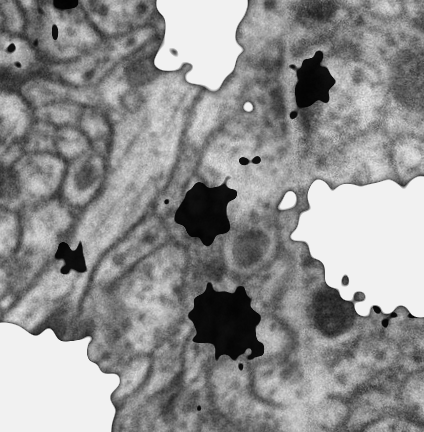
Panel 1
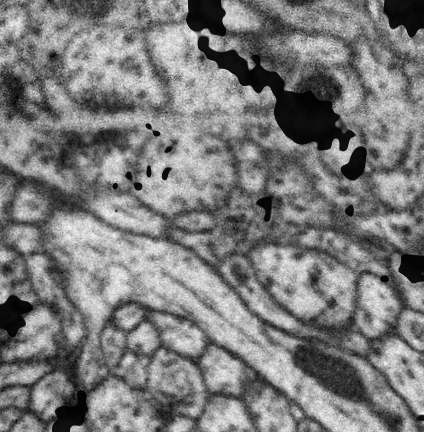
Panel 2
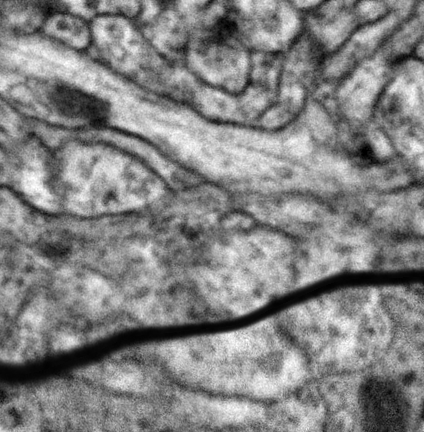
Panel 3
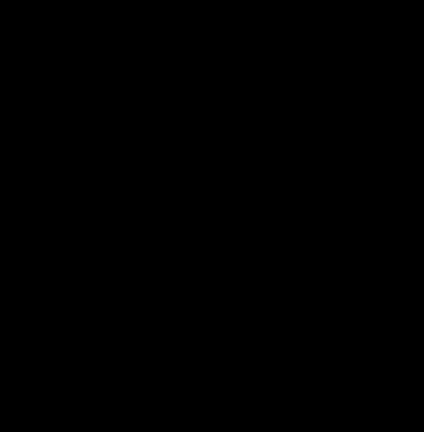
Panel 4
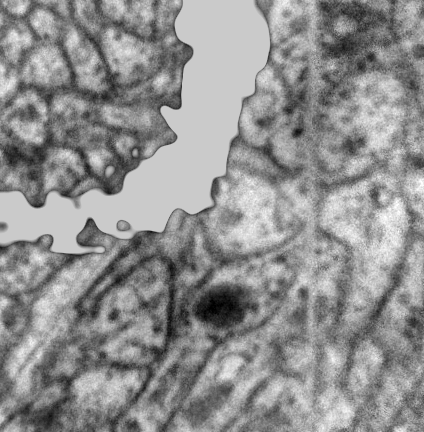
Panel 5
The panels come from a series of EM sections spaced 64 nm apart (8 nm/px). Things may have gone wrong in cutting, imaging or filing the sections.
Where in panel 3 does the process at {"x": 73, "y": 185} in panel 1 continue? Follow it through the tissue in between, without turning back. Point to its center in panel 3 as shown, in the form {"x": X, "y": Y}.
{"x": 224, "y": 107}

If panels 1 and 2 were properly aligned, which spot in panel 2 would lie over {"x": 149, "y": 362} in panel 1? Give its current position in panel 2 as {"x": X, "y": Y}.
{"x": 360, "y": 271}

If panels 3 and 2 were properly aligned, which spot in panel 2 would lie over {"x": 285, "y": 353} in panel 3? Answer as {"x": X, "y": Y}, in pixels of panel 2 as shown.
{"x": 175, "y": 59}

